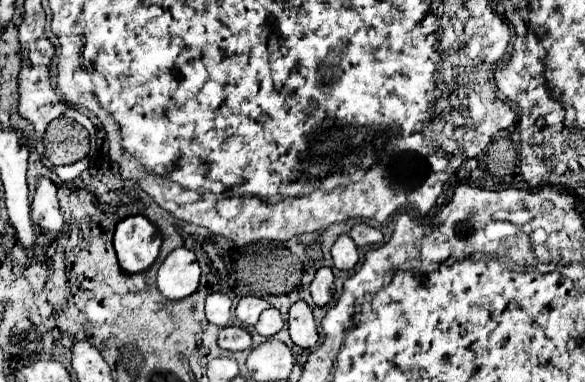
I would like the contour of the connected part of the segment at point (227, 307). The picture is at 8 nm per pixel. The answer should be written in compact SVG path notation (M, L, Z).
M223 292L209 294L207 302L205 302L205 314L211 324L227 326L229 316L231 316L231 298Z

